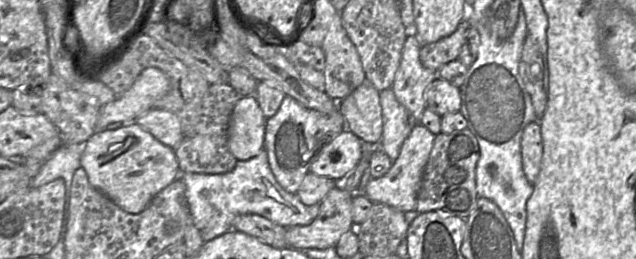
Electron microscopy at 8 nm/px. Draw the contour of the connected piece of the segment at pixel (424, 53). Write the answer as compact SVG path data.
M466 17L451 35L422 45L419 54L422 65L437 72L443 65L458 59L470 24L470 18Z

